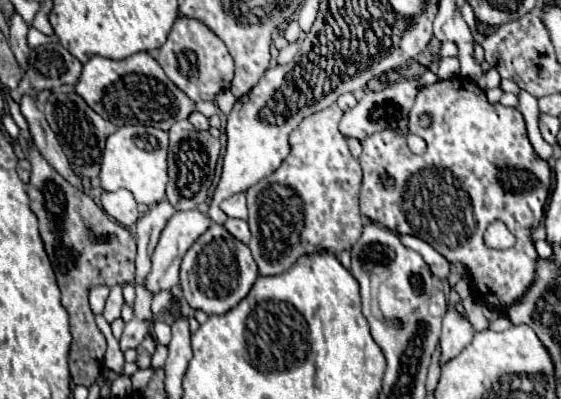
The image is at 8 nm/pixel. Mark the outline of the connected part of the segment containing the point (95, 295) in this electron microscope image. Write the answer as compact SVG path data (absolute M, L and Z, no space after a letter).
M94 286L90 290L90 308L94 314L100 314L104 310L104 302L110 294L110 288L108 286Z

